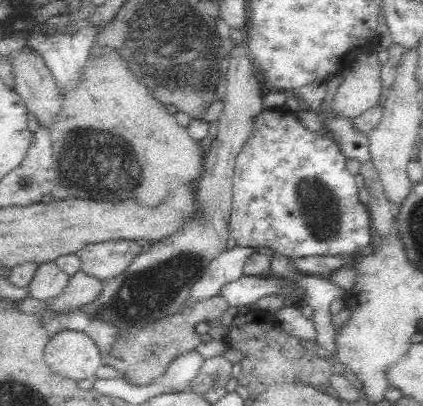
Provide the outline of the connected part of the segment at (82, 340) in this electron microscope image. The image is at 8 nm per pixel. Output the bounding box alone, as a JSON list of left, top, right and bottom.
[44,329,103,382]

